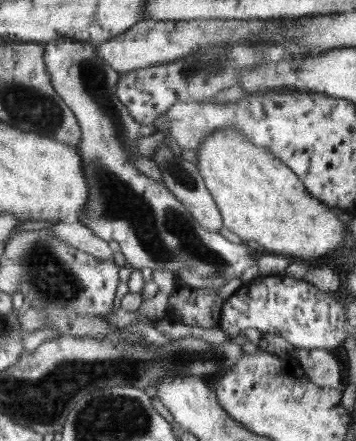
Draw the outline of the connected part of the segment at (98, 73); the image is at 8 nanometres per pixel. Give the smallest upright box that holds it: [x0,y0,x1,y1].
[44,37,257,281]

